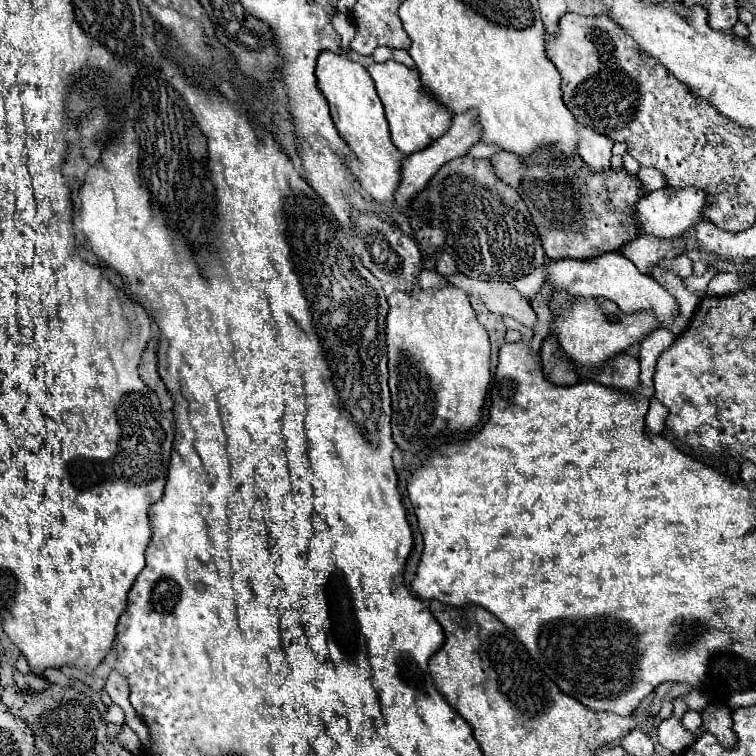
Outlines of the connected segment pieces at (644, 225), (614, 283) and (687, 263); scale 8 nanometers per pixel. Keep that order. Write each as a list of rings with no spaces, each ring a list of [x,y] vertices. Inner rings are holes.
[[[666,186],[656,192],[650,192],[636,204],[636,218],[638,218],[640,234],[654,234],[658,238],[676,238],[688,228],[704,220],[706,206],[708,206],[708,194],[694,186],[686,186],[686,188]]]
[[[602,254],[594,260],[556,260],[548,266],[546,282],[554,290],[566,290],[570,296],[586,296],[586,298],[608,298],[620,306],[622,312],[632,314],[646,308],[652,308],[660,326],[668,328],[672,322],[672,316],[678,314],[678,302],[676,298],[662,288],[656,280],[652,280],[648,274],[642,274],[626,256],[622,254]]]
[[[684,254],[676,256],[672,260],[664,260],[664,262],[660,262],[660,266],[668,268],[668,270],[674,270],[682,278],[686,278],[692,274],[692,260],[688,256],[684,256]]]

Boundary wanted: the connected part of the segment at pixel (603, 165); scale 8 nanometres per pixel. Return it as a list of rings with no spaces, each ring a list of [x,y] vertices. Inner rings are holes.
[[[578,124],[578,154],[582,156],[582,160],[594,170],[606,170],[610,166],[610,156],[612,156],[612,140],[604,134],[598,134],[596,130]]]

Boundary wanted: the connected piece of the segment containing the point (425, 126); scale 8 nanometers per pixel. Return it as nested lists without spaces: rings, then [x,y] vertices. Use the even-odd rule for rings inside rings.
[[[388,60],[384,64],[376,62],[376,64],[368,66],[368,72],[376,84],[378,96],[386,110],[390,138],[402,154],[408,156],[418,150],[424,150],[424,146],[430,146],[436,138],[440,138],[450,128],[452,112],[448,108],[444,108],[440,102],[436,102],[434,96],[428,96],[428,92],[420,84],[418,70],[412,70],[412,68],[406,68],[404,64]]]

